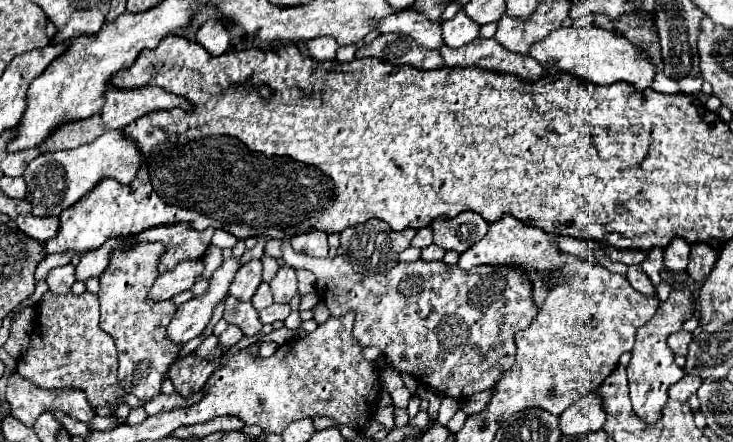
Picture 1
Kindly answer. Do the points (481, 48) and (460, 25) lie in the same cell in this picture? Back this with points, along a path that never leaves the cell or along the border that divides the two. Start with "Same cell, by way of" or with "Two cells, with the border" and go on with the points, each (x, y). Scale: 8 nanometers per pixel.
Two cells, with the border (444, 44), (453, 48), (460, 48), (467, 45), (468, 43), (473, 43), (474, 39), (479, 38)

